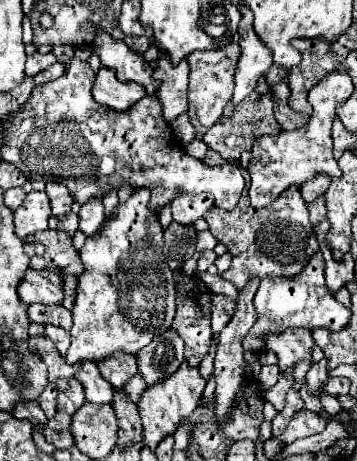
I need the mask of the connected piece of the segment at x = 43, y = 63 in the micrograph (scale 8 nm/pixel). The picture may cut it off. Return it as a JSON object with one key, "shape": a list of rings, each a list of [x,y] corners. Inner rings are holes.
{"shape":[[[32,53],[32,55],[28,55],[26,57],[26,75],[30,75],[30,77],[34,77],[36,73],[40,73],[40,71],[44,71],[44,69],[48,69],[52,63],[56,63],[56,57],[52,55],[52,53],[48,53],[48,55],[42,55],[42,53]]]}

